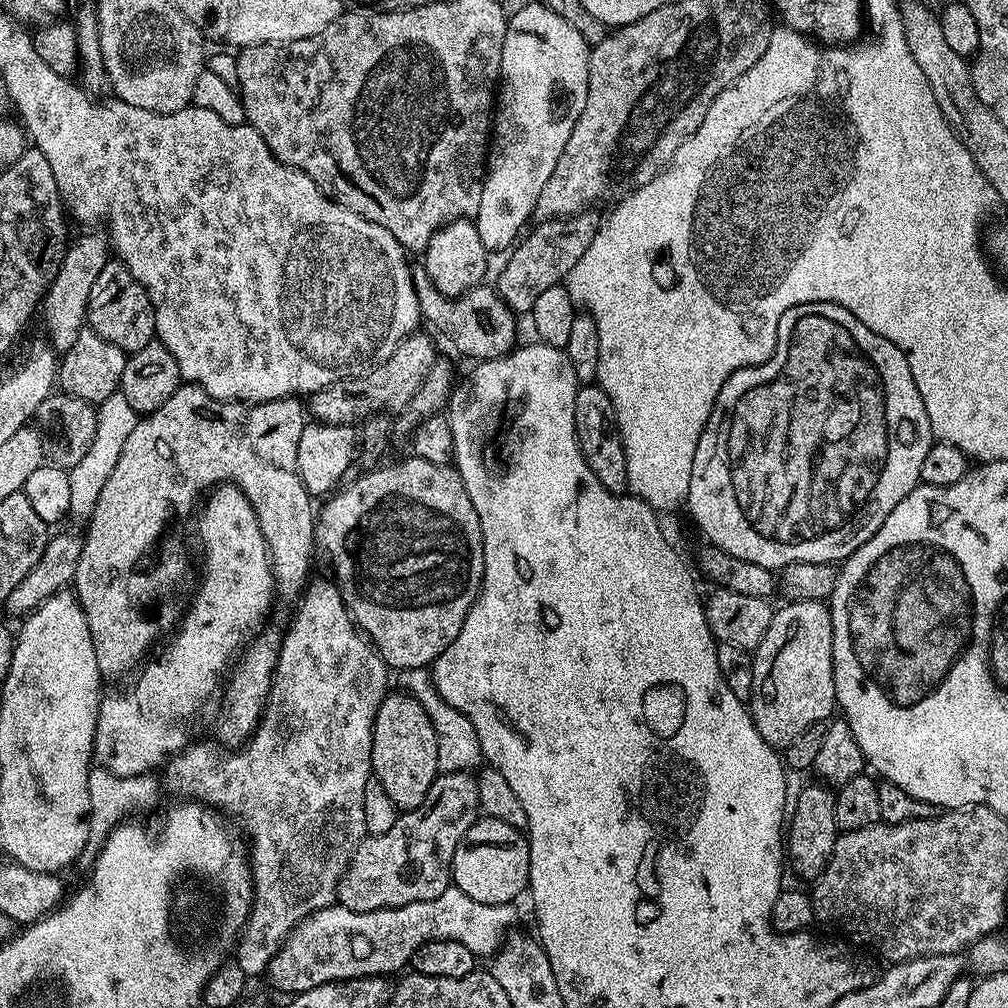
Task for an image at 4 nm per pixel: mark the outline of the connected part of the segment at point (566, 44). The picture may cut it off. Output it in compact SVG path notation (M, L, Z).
M543 2L524 4L508 17L506 38L502 42L498 107L490 133L482 202L474 218L478 238L482 238L482 246L486 246L490 254L507 253L529 227L528 219L533 219L538 196L542 194L550 174L554 174L554 165L558 163L558 158L562 158L562 150L566 150L566 142L570 142L570 134L582 114L582 106L586 106L589 51L590 45L584 41L582 34L578 34L566 18L554 14L554 10L547 8Z

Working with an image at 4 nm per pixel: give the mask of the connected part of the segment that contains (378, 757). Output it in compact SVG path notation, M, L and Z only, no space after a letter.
M389 691L382 706L378 706L372 727L372 776L382 782L382 790L386 790L397 810L409 812L422 806L439 772L438 734L434 734L426 710L407 692Z

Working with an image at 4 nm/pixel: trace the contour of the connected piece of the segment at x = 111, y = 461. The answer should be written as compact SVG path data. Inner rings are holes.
M118 390L110 394L97 407L96 429L94 430L94 442L90 442L90 450L86 450L86 455L82 462L71 465L68 477L70 478L70 506L71 515L87 518L91 516L94 506L98 502L98 494L102 494L102 486L106 486L106 478L114 471L114 465L118 462L118 457L122 454L122 446L126 446L126 438L134 431L134 426L138 419L138 414L130 402L126 402L124 395Z

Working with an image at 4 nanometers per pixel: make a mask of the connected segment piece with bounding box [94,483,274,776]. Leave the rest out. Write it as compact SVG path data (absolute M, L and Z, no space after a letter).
M227 483L211 489L210 495L199 505L195 520L196 536L204 551L204 573L200 576L200 589L192 605L189 608L187 605L178 627L171 633L172 641L161 650L160 657L149 659L139 669L140 677L125 692L101 695L94 760L110 774L130 776L151 773L177 752L189 747L188 731L192 728L192 719L211 702L220 684L220 675L224 671L225 675L233 667L237 657L265 627L264 619L272 608L272 561L268 558L268 547L256 511L254 506L250 506L246 494L242 494L236 484Z

